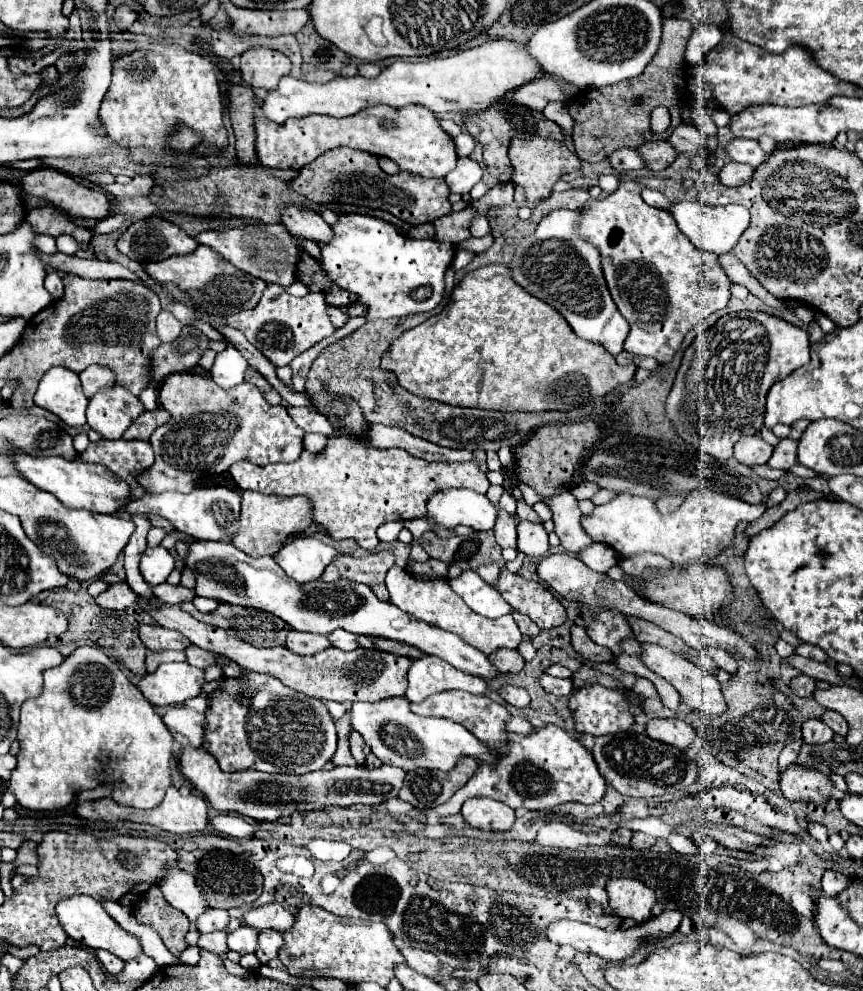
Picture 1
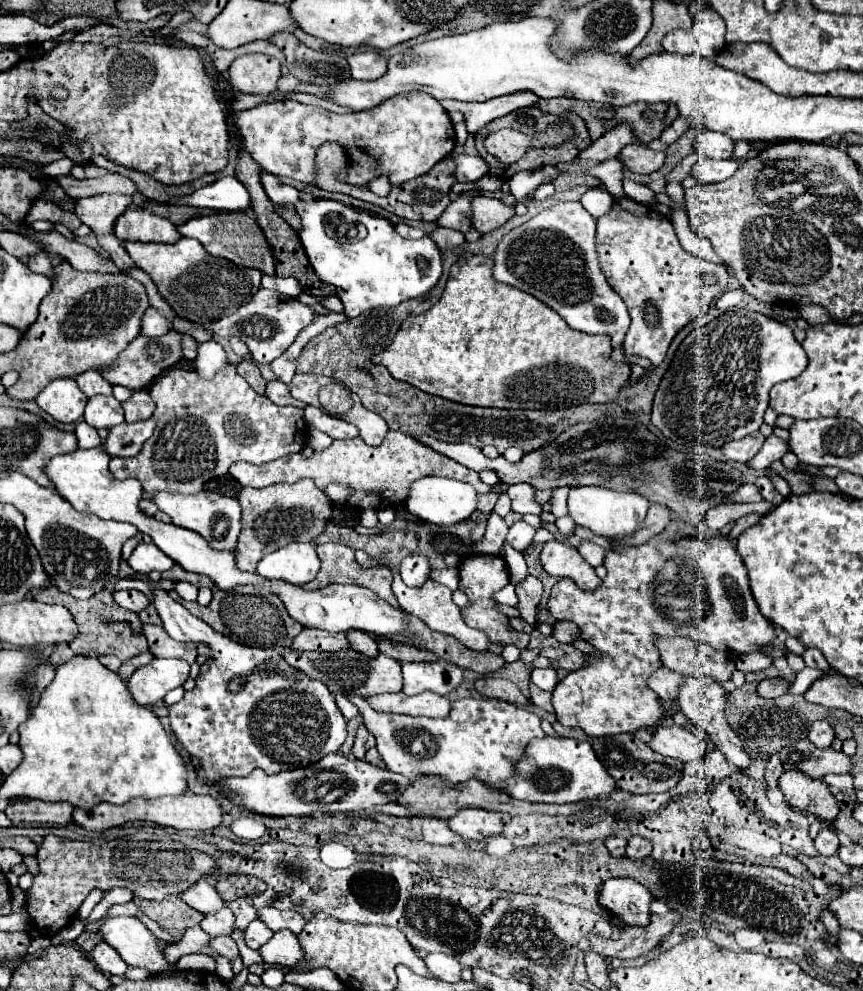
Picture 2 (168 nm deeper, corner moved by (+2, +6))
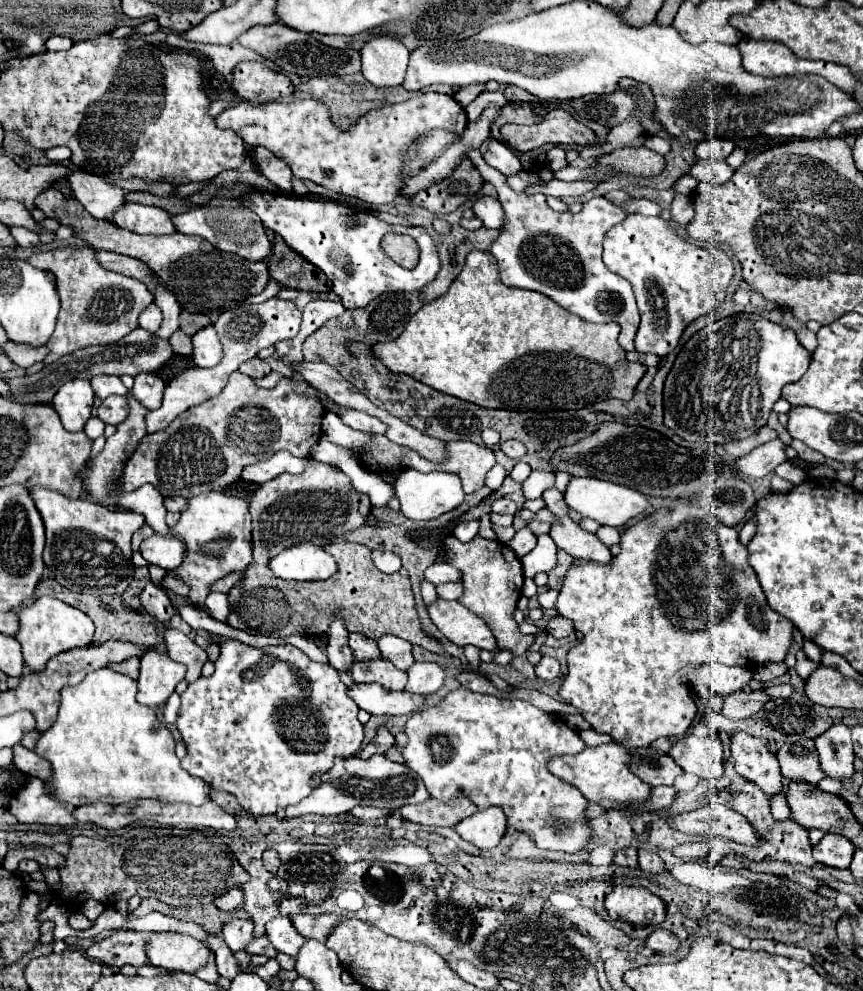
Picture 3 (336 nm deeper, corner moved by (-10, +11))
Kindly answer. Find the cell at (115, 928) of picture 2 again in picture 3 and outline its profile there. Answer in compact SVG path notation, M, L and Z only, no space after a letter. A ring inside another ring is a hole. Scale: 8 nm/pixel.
M164 931L164 933L150 933L148 943L148 959L154 967L162 967L168 971L184 971L184 973L196 973L208 963L210 949L202 941Z

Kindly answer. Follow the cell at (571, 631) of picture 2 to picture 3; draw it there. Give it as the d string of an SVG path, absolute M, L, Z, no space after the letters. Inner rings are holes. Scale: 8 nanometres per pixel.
M560 615L552 617L552 619L546 623L546 633L554 635L554 637L558 637L558 639L568 637L572 631L574 631L572 621L568 621L566 617L560 617Z

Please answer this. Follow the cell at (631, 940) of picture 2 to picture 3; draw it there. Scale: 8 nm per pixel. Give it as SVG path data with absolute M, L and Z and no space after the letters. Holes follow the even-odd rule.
M654 929L648 939L646 939L646 945L658 953L658 955L672 955L676 953L676 949L680 947L680 941L678 937L672 933L672 931L666 931L666 929Z

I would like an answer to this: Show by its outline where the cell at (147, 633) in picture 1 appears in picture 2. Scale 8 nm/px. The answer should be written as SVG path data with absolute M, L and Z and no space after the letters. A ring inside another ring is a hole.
M144 624L144 636L148 640L150 652L156 658L182 658L190 664L196 662L196 644L194 642L178 642L172 640L162 626Z

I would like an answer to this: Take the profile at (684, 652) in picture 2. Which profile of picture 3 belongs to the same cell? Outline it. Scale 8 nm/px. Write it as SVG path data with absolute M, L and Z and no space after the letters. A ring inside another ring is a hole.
M708 663L700 667L700 677L706 685L712 687L714 693L728 697L734 691L744 689L750 679L752 679L752 671L744 669L744 667L728 667L728 665L720 665L720 663Z

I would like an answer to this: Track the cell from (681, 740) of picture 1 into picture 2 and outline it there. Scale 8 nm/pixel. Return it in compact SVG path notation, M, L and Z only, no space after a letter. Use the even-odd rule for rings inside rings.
M658 726L648 744L652 750L682 762L700 760L706 754L706 748L700 746L700 740L690 730L680 726Z

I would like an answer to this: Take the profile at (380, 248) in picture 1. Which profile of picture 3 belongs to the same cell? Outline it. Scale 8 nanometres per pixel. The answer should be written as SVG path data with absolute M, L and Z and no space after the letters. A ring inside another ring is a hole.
M254 187L242 197L242 205L250 207L266 225L266 229L272 229L276 235L280 235L292 251L296 251L308 263L316 265L332 281L332 291L340 297L346 309L366 307L372 299L376 299L384 291L418 291L424 285L428 285L428 281L432 281L440 271L436 245L422 227L404 227L404 225L392 227L372 215L356 213L336 201L292 197L282 193L276 195ZM390 231L406 233L416 239L420 247L420 261L414 269L398 267L382 251L380 241Z

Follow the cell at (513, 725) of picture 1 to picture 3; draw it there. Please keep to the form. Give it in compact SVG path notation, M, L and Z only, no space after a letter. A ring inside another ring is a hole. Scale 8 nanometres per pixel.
M458 687L450 691L438 705L414 713L408 719L404 733L408 735L408 745L402 751L404 763L422 777L430 795L438 801L468 797L474 805L478 805L480 811L488 807L500 807L506 813L508 827L526 833L540 849L580 853L592 841L594 833L586 815L588 801L576 787L560 781L546 767L552 757L576 755L586 747L578 731L570 729L560 717L544 713L542 709L520 699L480 695Z

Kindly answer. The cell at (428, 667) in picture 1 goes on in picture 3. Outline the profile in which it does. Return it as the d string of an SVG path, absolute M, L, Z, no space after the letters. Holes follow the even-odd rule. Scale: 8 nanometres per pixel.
M414 663L408 669L408 683L404 691L414 695L432 695L444 683L444 669L436 663Z

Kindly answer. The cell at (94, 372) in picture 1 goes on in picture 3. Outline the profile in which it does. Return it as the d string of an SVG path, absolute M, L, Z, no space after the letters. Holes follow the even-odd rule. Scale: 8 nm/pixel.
M98 375L94 377L92 381L92 389L94 393L104 399L104 397L110 397L110 395L126 395L128 389L124 387L124 383L120 381L120 377L114 377L114 375Z

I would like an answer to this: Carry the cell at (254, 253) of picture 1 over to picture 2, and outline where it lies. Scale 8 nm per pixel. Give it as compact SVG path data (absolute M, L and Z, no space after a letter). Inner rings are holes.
M228 212L228 214L212 214L212 216L202 216L202 218L192 218L186 224L178 226L178 232L188 238L196 238L198 242L204 244L204 248L212 256L226 258L238 266L244 268L256 268L264 274L274 274L276 272L276 262L272 254L272 246L268 246L268 240L264 238L264 232L260 230L258 222L244 212Z

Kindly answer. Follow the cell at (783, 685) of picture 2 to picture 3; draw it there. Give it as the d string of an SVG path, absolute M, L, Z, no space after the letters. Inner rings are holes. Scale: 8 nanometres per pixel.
M736 691L728 697L724 697L724 705L722 705L722 715L728 719L746 719L756 715L762 705L768 701L768 695L764 691Z

